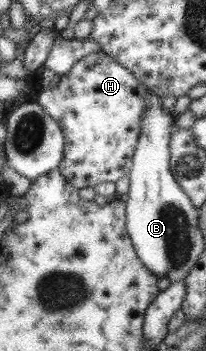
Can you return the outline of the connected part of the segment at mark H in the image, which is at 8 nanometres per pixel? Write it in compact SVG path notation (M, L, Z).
M98 50L83 55L77 63L73 63L65 75L59 76L57 87L38 93L36 103L63 132L59 173L76 190L92 188L101 182L115 183L121 177L129 177L141 118L147 108L144 89L129 70Z

